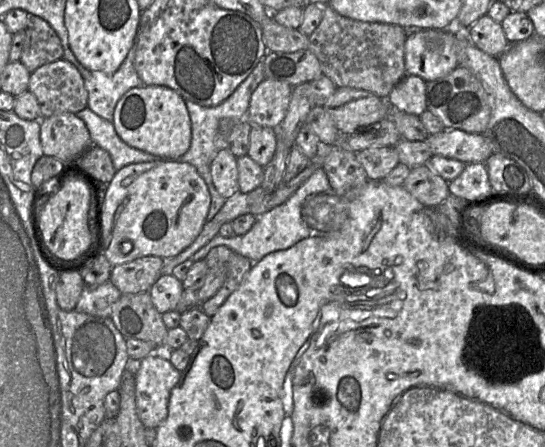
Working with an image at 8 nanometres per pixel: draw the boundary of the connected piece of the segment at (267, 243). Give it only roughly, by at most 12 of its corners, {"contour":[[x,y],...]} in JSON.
{"contour":[[319,167],[246,234],[217,234],[190,259],[226,246],[258,262],[310,236],[302,206],[331,187]]}

